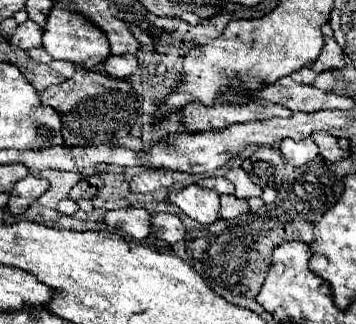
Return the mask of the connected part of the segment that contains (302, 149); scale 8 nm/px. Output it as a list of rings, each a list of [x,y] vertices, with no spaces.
[[[285,138],[285,140],[281,142],[279,150],[281,150],[283,158],[285,158],[291,166],[295,166],[295,168],[305,166],[307,162],[311,162],[311,160],[319,154],[319,152],[317,152],[317,146],[315,146],[315,142],[313,142],[311,138],[305,138],[305,140],[299,140],[299,142]]]

